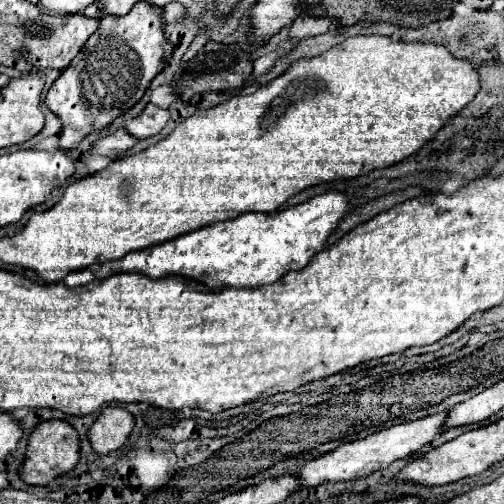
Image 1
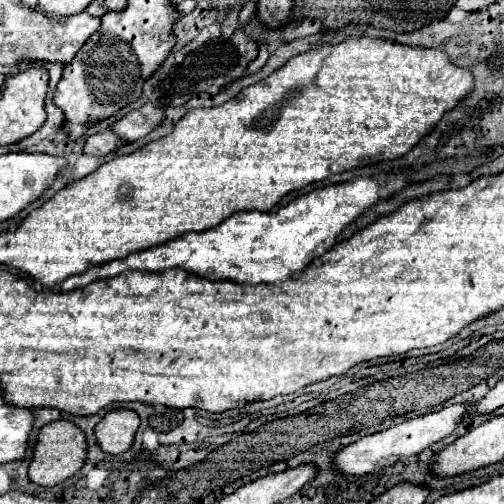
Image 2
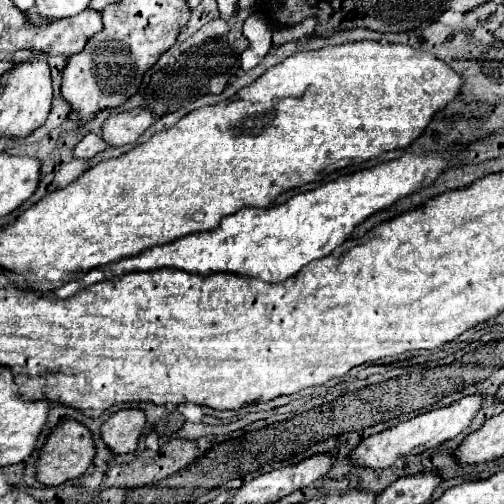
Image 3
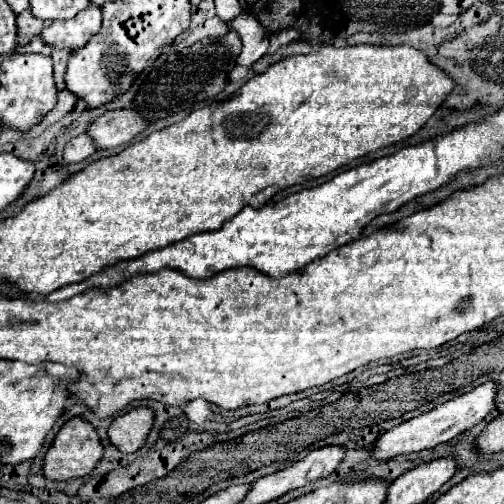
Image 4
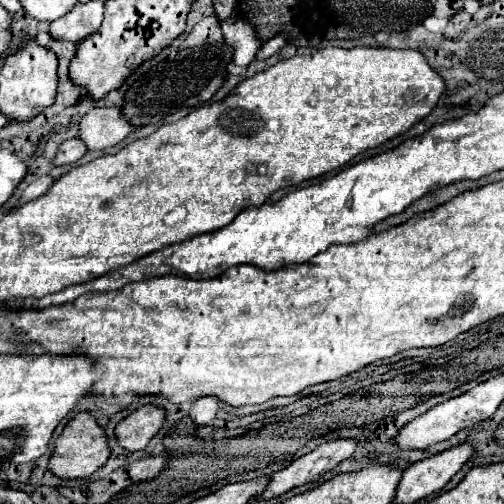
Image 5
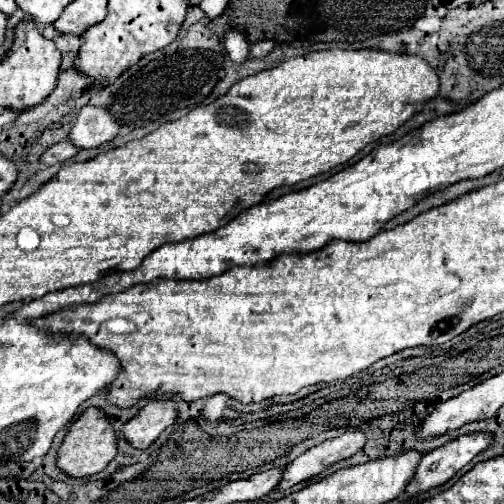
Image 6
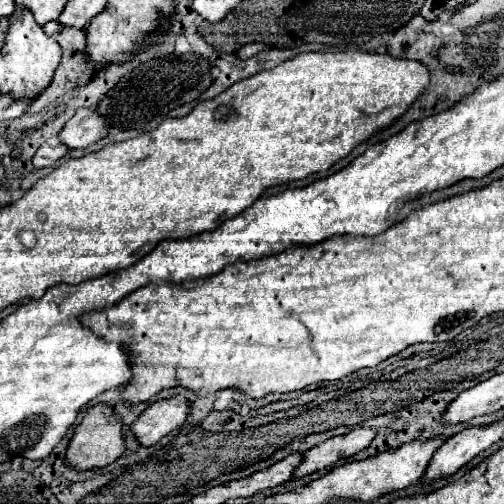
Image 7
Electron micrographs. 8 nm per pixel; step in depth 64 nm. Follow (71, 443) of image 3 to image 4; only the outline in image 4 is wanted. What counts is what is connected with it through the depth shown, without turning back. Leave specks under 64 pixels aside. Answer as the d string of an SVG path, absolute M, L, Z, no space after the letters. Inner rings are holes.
M82 416L70 418L60 432L56 434L52 448L46 452L44 456L44 474L50 480L72 480L72 478L82 478L88 476L96 464L102 460L104 456L104 446L100 442L100 436L96 432L96 428Z

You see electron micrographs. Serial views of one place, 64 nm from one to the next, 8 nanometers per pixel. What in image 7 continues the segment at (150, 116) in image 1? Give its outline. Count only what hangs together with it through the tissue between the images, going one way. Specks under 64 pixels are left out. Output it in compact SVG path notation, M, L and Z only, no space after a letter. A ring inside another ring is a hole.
M78 108L76 114L64 124L58 140L68 148L86 148L108 134L108 124L90 108Z

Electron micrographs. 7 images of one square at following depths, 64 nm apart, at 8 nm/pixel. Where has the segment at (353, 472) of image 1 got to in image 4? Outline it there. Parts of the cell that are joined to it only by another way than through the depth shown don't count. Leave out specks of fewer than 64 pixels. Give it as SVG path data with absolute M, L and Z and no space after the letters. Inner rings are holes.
M494 380L484 382L482 386L470 390L464 394L464 398L452 398L450 404L440 404L430 412L424 412L392 430L388 430L386 434L382 434L376 442L374 442L374 456L378 460L390 460L394 456L400 454L410 454L410 452L420 452L424 448L434 448L442 442L452 440L454 436L458 436L460 432L476 426L480 420L484 420L494 408L496 408L496 394L498 394L498 384Z

